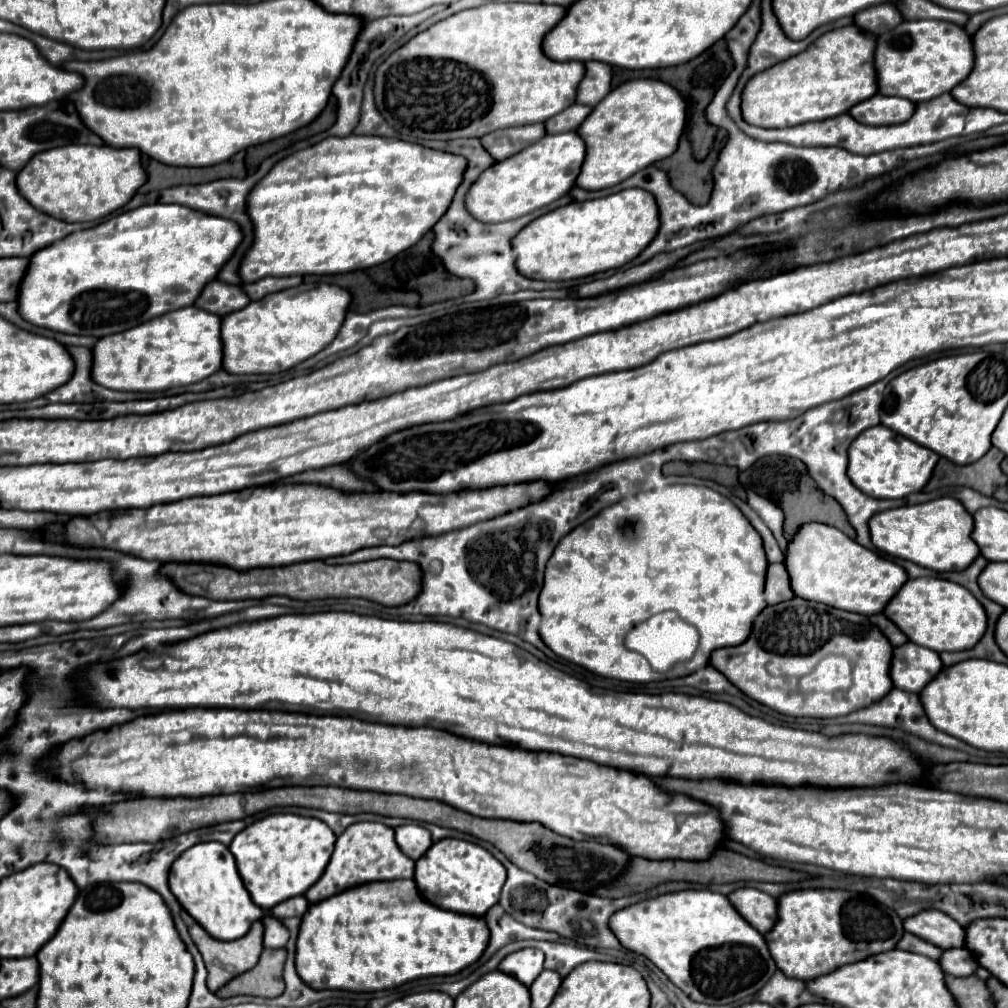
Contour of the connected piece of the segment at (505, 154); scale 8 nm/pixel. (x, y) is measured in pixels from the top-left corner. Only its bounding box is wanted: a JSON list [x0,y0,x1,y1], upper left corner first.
[481,124,545,160]

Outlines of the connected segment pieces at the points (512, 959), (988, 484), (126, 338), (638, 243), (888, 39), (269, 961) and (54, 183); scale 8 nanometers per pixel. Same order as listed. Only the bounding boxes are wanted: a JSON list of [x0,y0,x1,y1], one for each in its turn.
[[501,948,543,986],[925,446,1007,496],[91,306,223,392],[511,188,659,280],[875,20,973,102],[217,948,287,998],[17,146,147,222]]

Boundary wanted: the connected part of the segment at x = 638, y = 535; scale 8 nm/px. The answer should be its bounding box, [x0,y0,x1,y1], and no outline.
[539,484,767,682]

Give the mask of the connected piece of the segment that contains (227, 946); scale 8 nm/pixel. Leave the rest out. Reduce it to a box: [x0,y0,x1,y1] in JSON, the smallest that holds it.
[189,922,263,966]

